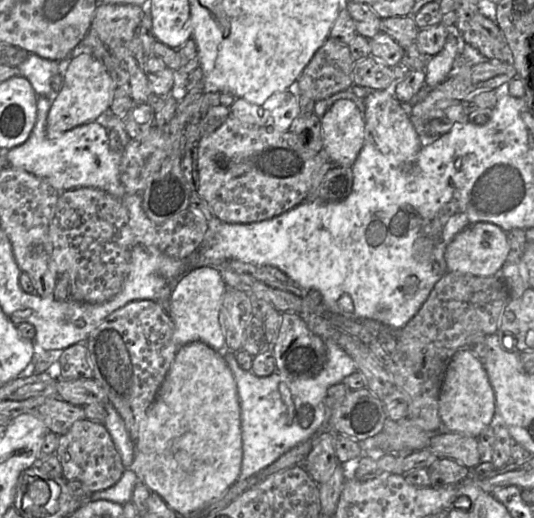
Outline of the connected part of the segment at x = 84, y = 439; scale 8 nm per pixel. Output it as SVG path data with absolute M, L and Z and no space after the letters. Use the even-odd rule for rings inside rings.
M89 419L76 421L66 433L59 436L56 454L63 467L63 479L67 482L81 482L87 488L89 497L96 491L108 489L116 484L125 471L120 453L106 427L101 423L97 423Z

